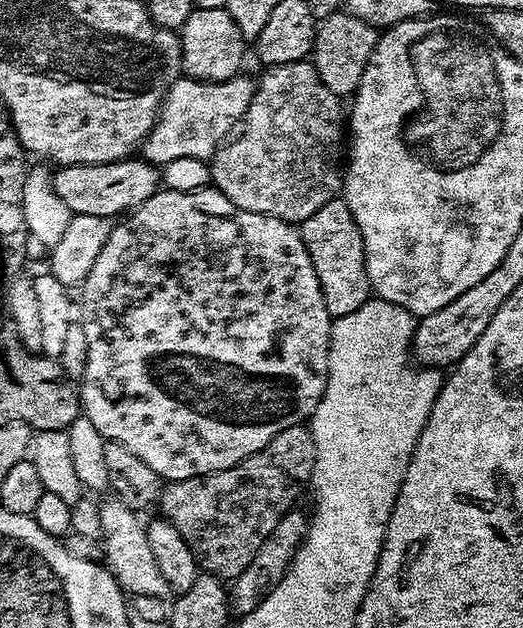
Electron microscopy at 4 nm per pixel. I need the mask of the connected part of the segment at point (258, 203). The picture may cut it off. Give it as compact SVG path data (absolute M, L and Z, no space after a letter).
M311 61L270 66L263 72L265 74L256 82L250 108L244 113L244 121L235 135L236 142L225 141L210 159L211 185L223 192L226 200L246 212L258 212L299 224L341 193L342 159L346 154L346 110L340 107L338 95L322 84L322 76L318 76Z

